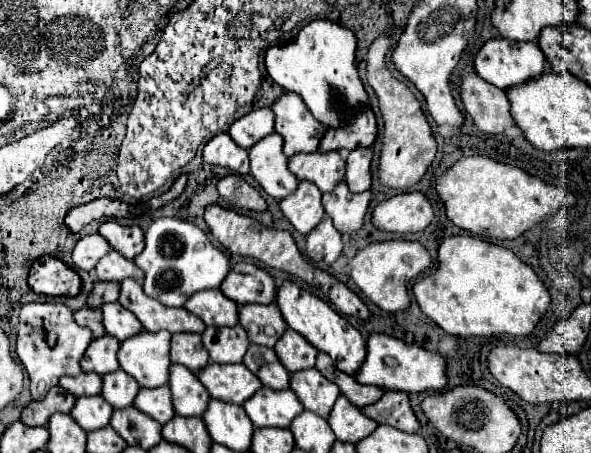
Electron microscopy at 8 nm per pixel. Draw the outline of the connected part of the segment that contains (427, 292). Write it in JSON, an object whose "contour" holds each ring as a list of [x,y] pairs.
{"contour":[[[451,236],[439,244],[439,268],[413,284],[423,314],[453,336],[527,336],[551,306],[539,274],[509,248],[477,236]]]}

